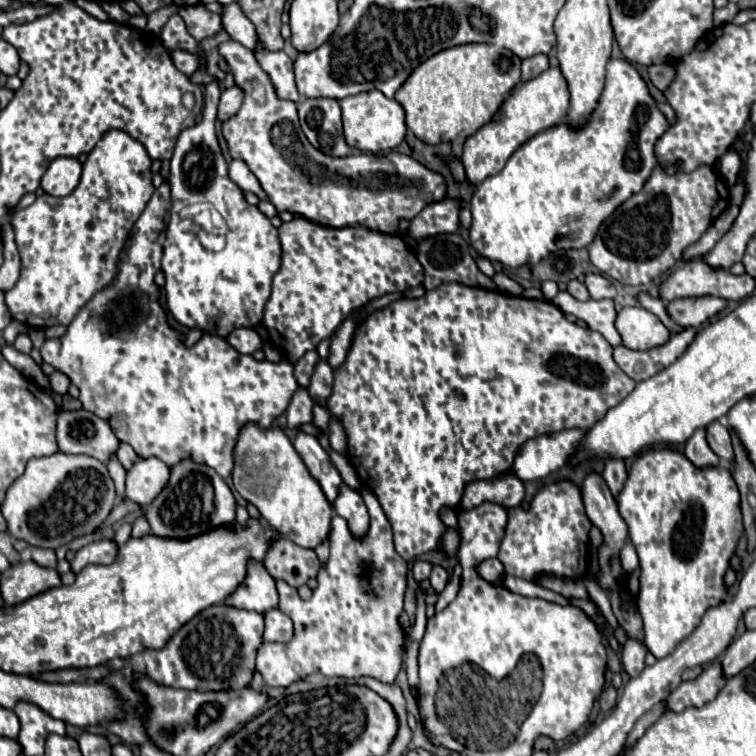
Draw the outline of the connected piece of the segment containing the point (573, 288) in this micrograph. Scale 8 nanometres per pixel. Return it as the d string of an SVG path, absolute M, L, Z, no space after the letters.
M570 280L570 282L568 282L568 292L570 292L576 300L588 300L588 298L590 298L586 286L584 286L582 282L578 282L578 280Z

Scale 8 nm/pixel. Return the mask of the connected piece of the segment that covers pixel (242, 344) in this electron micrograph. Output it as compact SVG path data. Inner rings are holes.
M238 328L228 336L228 344L234 346L240 354L254 354L262 348L262 340L252 328Z

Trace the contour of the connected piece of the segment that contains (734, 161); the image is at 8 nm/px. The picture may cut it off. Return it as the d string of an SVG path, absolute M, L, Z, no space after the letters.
M728 150L728 152L720 158L720 164L722 164L722 170L720 170L722 178L724 178L730 186L734 186L734 184L736 184L736 178L738 178L738 172L740 172L740 156L734 154L732 150Z

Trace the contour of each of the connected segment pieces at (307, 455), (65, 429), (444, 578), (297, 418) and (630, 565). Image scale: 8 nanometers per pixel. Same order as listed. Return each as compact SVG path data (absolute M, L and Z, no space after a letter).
M298 432L296 440L294 440L294 448L300 454L302 462L306 464L308 472L322 486L326 498L330 502L334 502L334 498L338 494L338 486L342 484L342 478L340 478L340 472L336 470L336 466L332 464L328 452L320 446L318 438L314 438L306 432Z
M58 410L58 446L66 454L86 454L100 462L118 450L114 430L88 410Z
M434 566L434 568L432 568L430 584L432 584L432 588L434 588L436 594L440 594L440 592L446 588L446 584L448 584L448 574L446 574L446 570L444 570L442 566Z
M298 390L288 406L288 428L294 428L294 430L300 430L302 424L310 424L314 420L314 414L312 414L312 408L314 408L314 402L312 398L308 396L306 390Z
M630 542L624 544L624 548L620 552L620 560L622 560L622 566L624 566L624 570L628 574L638 566L638 556L636 556L636 550L634 550L634 546Z

